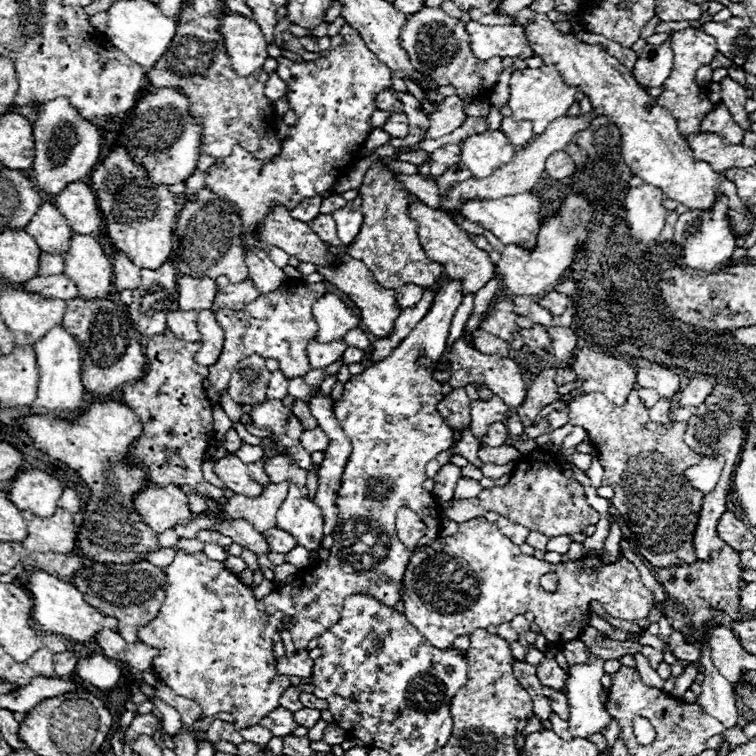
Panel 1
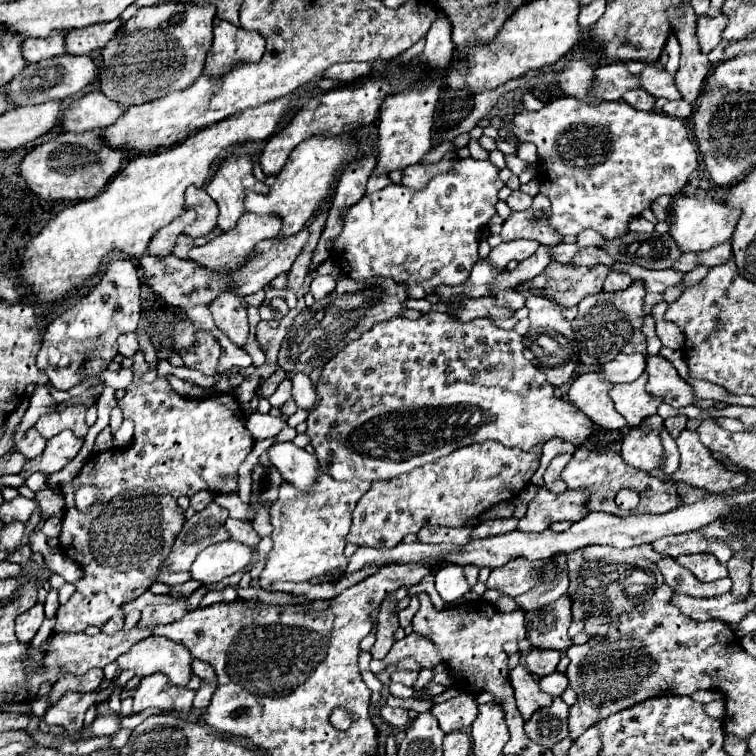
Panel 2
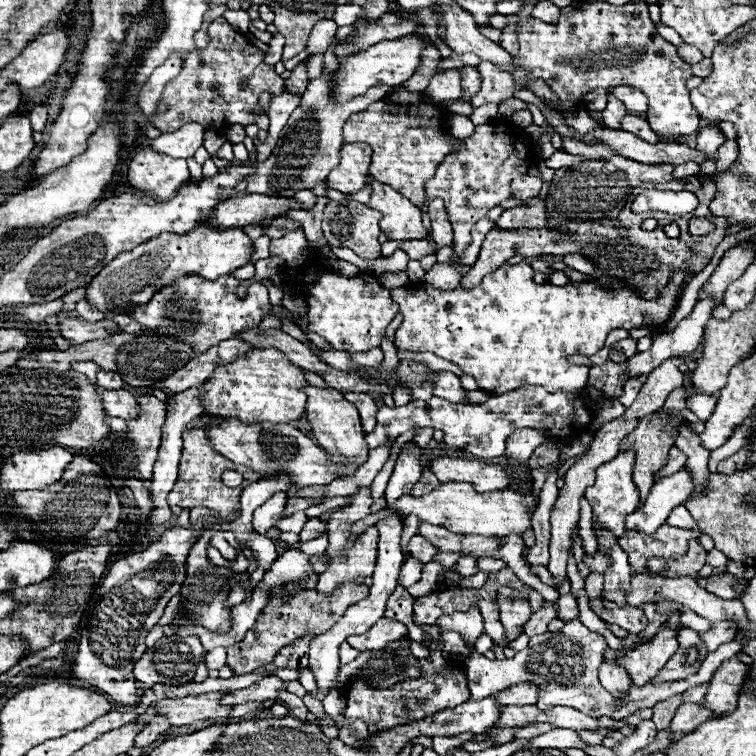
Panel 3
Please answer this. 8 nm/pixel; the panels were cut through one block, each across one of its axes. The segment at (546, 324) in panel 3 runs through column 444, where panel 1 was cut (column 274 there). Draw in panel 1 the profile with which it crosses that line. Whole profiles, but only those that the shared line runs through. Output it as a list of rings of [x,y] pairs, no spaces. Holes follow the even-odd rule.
[[[288,280],[278,290],[274,290],[274,294],[260,294],[260,298],[256,298],[252,304],[246,304],[242,310],[220,308],[216,312],[216,318],[222,330],[226,332],[226,336],[224,336],[224,348],[220,358],[208,368],[210,384],[220,394],[226,392],[236,364],[242,358],[252,354],[258,354],[264,360],[268,358],[278,360],[280,370],[282,374],[286,374],[286,378],[298,378],[308,374],[312,366],[306,356],[306,346],[312,338],[316,338],[318,332],[316,320],[312,316],[312,306],[324,294],[326,294],[326,286],[322,282],[302,284],[302,282]]]

